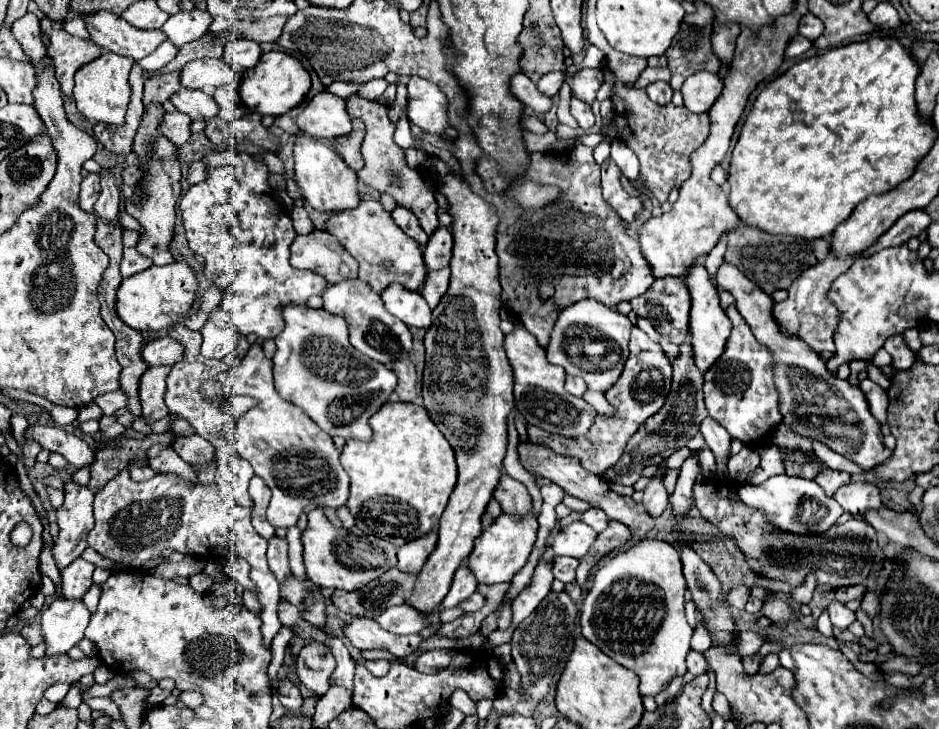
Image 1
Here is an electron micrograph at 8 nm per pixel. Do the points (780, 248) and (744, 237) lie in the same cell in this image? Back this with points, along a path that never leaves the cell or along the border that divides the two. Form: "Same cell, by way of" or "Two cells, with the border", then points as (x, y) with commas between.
Same cell, by way of (762, 241)

